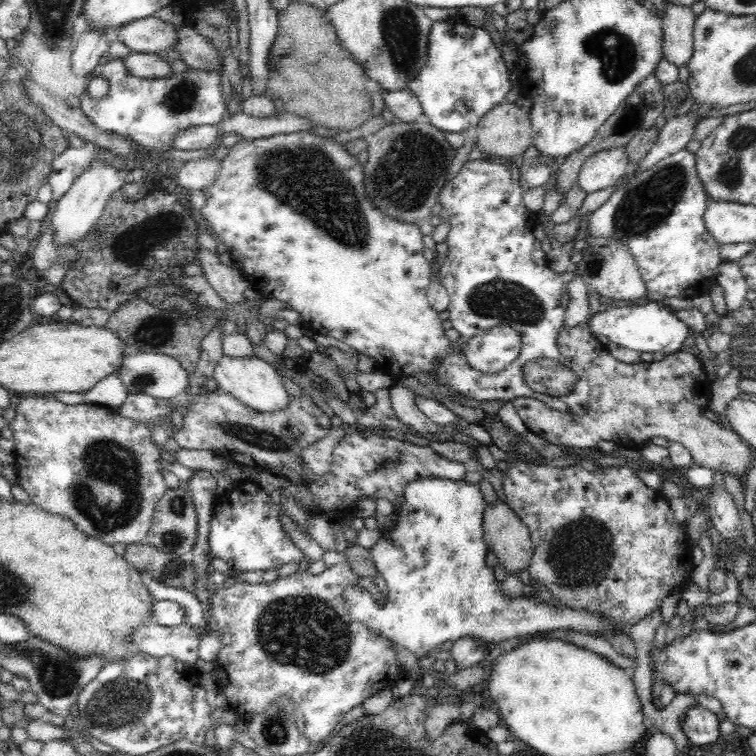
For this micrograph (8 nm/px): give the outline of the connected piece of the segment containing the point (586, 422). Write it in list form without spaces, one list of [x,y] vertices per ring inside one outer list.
[[[588,289],[586,320],[573,327],[566,325],[557,336],[557,348],[559,348],[564,361],[580,368],[589,379],[591,394],[587,412],[580,415],[570,415],[560,413],[560,411],[531,397],[514,398],[512,404],[515,412],[523,420],[529,432],[550,443],[575,449],[597,448],[601,441],[612,441],[619,448],[635,451],[642,448],[642,442],[646,444],[646,440],[652,436],[660,436],[669,442],[682,444],[691,452],[694,462],[700,466],[707,466],[714,471],[719,470],[723,474],[728,473],[737,479],[744,480],[748,470],[752,467],[754,452],[736,432],[724,429],[705,416],[704,412],[709,408],[713,381],[703,370],[702,363],[697,359],[697,356],[694,353],[680,350],[674,354],[666,355],[659,362],[641,361],[635,364],[618,362],[610,355],[604,345],[594,339],[594,332],[589,326],[589,320],[600,311],[599,298],[598,292]]]

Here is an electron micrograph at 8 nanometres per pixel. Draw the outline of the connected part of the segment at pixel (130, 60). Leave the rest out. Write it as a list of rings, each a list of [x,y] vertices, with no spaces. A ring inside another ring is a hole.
[[[131,52],[125,58],[125,70],[132,77],[159,79],[168,78],[172,73],[171,64],[159,55]]]

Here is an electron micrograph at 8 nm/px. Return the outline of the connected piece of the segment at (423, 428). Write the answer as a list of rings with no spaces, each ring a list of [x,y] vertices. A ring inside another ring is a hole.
[[[394,383],[394,385],[389,388],[389,392],[392,409],[394,409],[400,421],[404,422],[410,429],[431,435],[443,432],[441,425],[436,425],[436,423],[430,421],[430,419],[415,406],[413,402],[415,395],[412,390],[406,390],[406,388],[402,388],[402,386]]]

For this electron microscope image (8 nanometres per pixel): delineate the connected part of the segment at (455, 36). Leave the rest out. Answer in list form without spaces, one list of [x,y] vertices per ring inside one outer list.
[[[456,20],[453,22],[434,22],[429,34],[428,60],[426,66],[409,80],[408,89],[420,101],[426,121],[438,130],[445,132],[464,132],[475,127],[480,119],[496,105],[506,102],[506,95],[512,85],[508,77],[508,69],[500,51],[494,45],[489,32],[475,32],[474,29],[464,29],[458,34],[456,29],[461,28]]]

